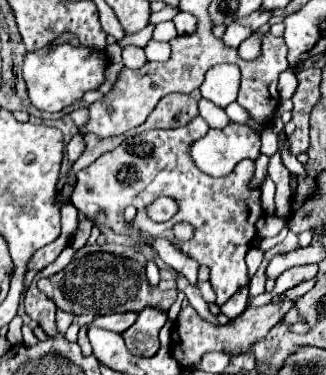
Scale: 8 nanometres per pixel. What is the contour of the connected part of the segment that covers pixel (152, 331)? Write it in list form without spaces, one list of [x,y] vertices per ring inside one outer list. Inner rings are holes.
[[[143,308],[137,322],[123,332],[125,344],[135,356],[153,356],[159,350],[159,330],[167,322],[167,312],[157,308]]]

